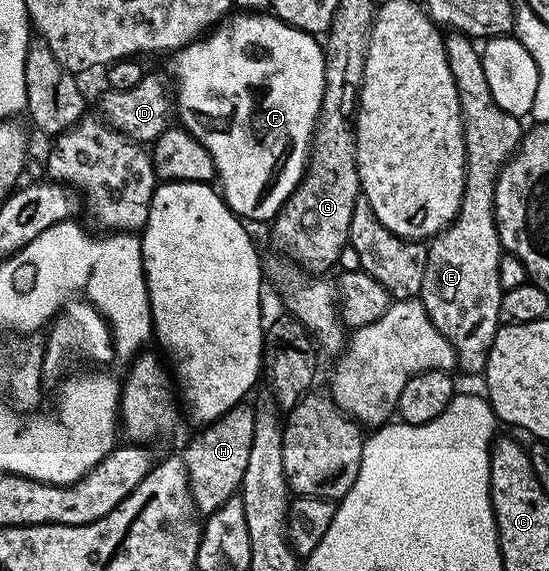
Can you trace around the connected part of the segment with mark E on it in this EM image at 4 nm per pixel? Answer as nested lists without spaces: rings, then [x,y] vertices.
[[[450,32],[445,35],[448,68],[452,72],[452,80],[456,84],[456,92],[462,109],[462,131],[466,137],[466,179],[464,180],[464,196],[460,200],[460,208],[453,222],[429,239],[426,252],[426,271],[422,281],[420,301],[428,312],[432,324],[452,344],[457,369],[466,374],[481,375],[486,368],[486,353],[492,348],[492,340],[500,325],[500,300],[504,283],[502,283],[502,258],[504,251],[498,235],[498,225],[494,219],[494,197],[496,182],[508,159],[514,154],[522,142],[524,126],[517,118],[513,118],[496,100],[492,100],[492,91],[488,88],[488,80],[484,77],[482,54],[475,43],[465,33]]]

